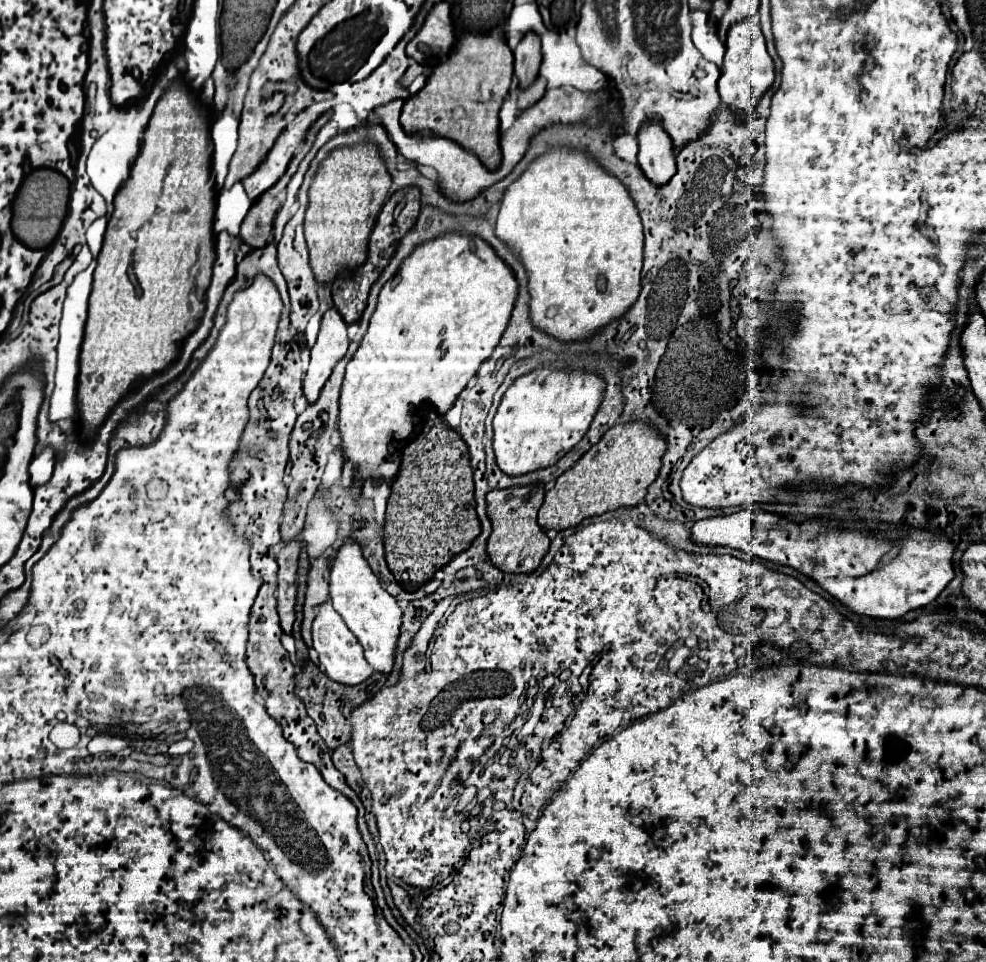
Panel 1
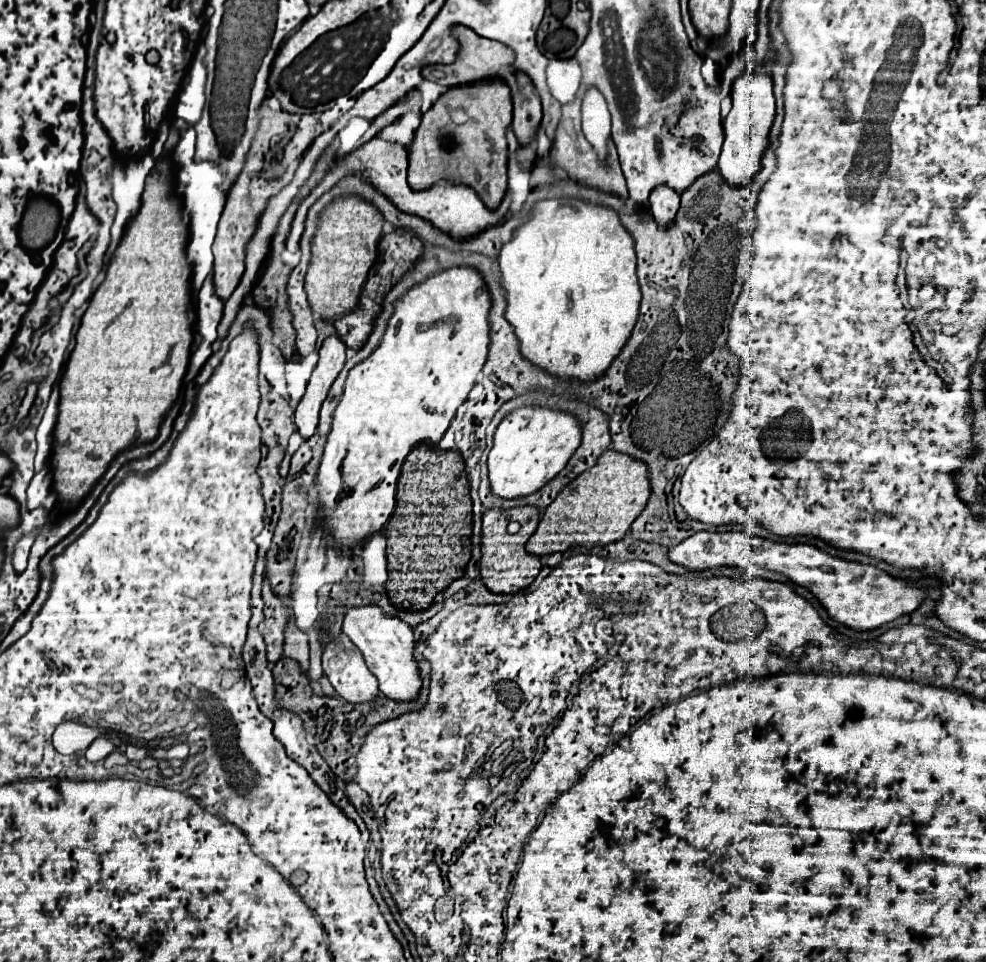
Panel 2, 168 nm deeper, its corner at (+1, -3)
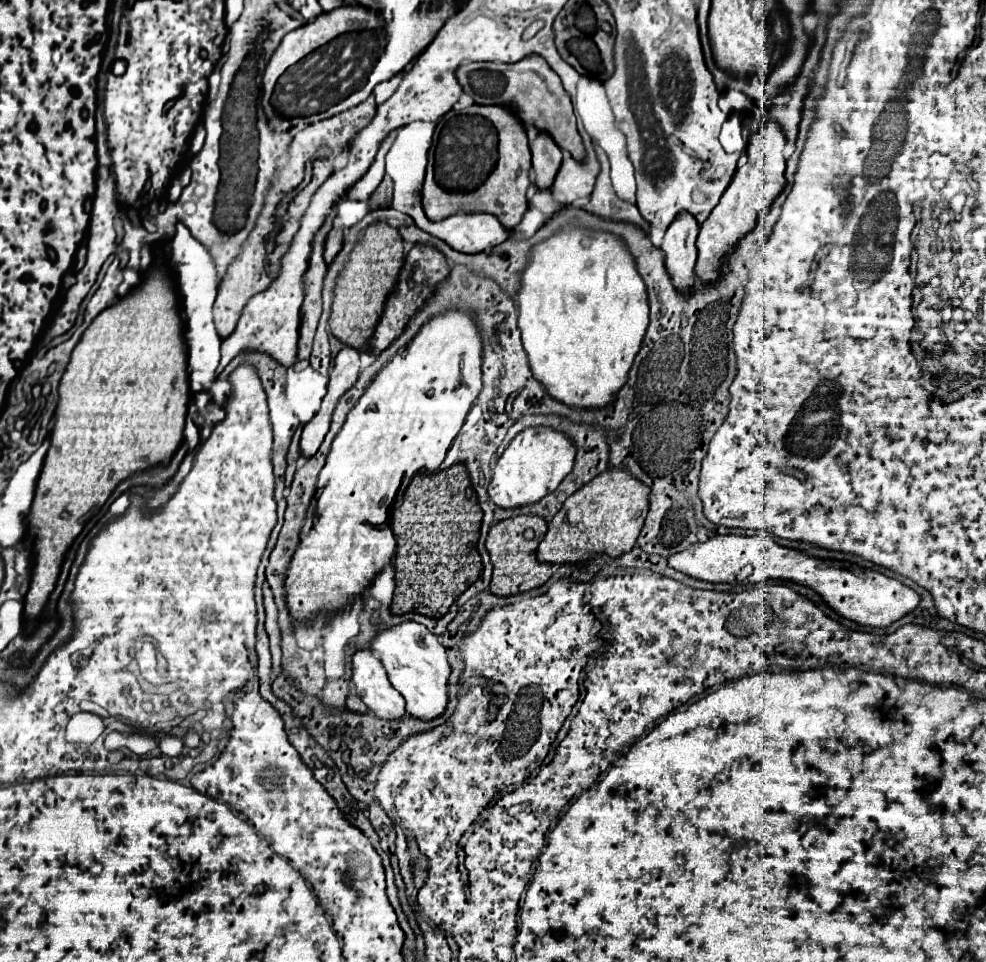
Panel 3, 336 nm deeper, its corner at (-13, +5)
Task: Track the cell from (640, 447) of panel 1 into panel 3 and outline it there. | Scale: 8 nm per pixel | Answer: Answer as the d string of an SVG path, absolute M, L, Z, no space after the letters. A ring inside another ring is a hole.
M616 466L606 468L570 498L566 498L558 514L548 524L548 532L536 550L538 560L552 564L578 564L592 558L596 552L606 552L616 558L632 550L648 514L648 498L650 488L634 478L628 470Z

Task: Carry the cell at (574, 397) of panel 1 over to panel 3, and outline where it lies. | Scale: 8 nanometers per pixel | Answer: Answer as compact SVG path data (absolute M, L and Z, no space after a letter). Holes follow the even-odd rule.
M532 426L516 434L504 454L498 458L492 482L488 484L490 500L502 508L516 508L538 502L570 474L576 460L576 446L572 438L548 426Z

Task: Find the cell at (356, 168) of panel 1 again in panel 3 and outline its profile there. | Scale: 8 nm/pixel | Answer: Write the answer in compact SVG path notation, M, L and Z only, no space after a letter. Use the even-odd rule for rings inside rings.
M374 222L360 234L334 286L330 330L338 340L356 350L366 350L366 340L372 336L376 328L386 296L396 286L396 276L402 268L402 260L404 240L398 228L390 226L388 222Z

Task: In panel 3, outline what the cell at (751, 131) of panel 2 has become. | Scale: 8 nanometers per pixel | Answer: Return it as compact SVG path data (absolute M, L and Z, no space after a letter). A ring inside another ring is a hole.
M766 120L762 132L752 132L748 150L746 150L746 164L742 164L736 170L728 190L724 192L724 198L720 198L720 204L716 206L716 210L712 210L708 220L700 226L700 234L698 234L698 242L696 242L696 246L698 246L696 272L702 282L714 282L718 278L720 258L746 232L750 232L758 226L760 216L768 212L772 200L782 192L782 188L786 184L786 180L784 180L786 160L782 154L784 144L786 144L786 136L784 136L782 126L776 120Z

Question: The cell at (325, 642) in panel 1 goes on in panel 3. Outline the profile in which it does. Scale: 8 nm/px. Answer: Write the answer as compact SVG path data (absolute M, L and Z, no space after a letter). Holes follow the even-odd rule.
M370 648L358 650L352 656L352 684L364 704L386 720L396 720L406 714L404 698L394 690L382 662Z

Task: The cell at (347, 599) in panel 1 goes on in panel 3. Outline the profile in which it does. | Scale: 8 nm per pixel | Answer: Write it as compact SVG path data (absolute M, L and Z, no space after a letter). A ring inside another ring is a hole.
M404 620L396 626L378 630L372 638L372 650L380 656L390 684L404 696L408 714L422 720L432 720L444 712L448 702L446 684L450 676L450 664L446 660L446 648L438 642L436 634L414 620Z

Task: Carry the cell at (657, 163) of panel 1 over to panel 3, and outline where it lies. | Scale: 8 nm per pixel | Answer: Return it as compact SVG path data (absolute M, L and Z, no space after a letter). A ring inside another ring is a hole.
M680 212L666 230L662 250L666 256L668 272L672 274L676 288L688 290L694 284L694 264L696 264L696 238L698 222L690 212Z

